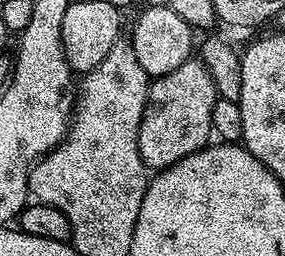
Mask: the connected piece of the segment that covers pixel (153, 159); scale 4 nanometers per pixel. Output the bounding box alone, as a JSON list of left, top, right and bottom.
[138,59,218,169]

